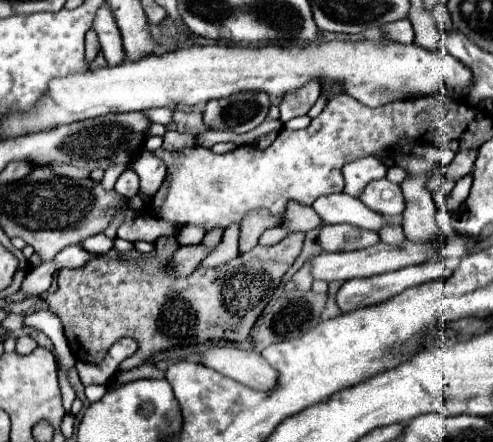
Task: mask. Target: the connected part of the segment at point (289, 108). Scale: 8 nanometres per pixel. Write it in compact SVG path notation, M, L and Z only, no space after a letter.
M312 80L312 84L306 84L304 88L288 94L286 98L282 98L282 104L280 104L280 112L282 112L280 120L286 124L288 120L292 120L296 116L308 114L308 110L314 106L318 96L320 96L320 86L316 84L316 80Z

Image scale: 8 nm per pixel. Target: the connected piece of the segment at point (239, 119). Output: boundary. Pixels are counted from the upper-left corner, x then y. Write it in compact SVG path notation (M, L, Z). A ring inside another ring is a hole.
M240 92L224 100L210 100L204 110L208 130L244 134L262 124L270 110L270 98L262 92Z

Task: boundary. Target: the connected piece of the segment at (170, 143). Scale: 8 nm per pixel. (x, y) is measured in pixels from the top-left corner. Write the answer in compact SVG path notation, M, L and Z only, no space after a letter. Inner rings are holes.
M167 131L163 136L162 148L170 152L180 151L187 147L192 147L195 143L195 136L190 133L179 133L177 131Z

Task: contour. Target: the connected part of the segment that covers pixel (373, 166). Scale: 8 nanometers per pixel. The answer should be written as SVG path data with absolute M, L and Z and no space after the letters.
M366 156L352 164L346 164L344 166L344 180L346 180L344 192L350 196L360 196L364 186L376 178L384 178L386 170L388 170L386 164L382 164L374 156Z

